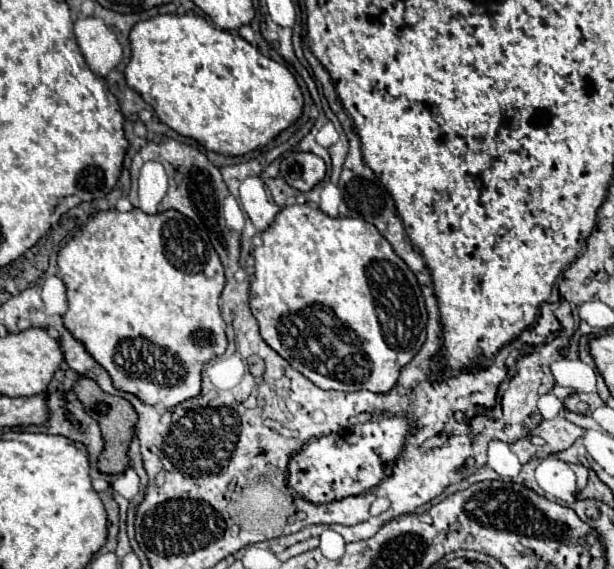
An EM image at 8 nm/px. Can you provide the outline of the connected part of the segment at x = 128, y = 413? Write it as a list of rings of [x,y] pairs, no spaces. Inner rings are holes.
[[[80,378],[74,384],[74,394],[78,396],[78,400],[82,402],[84,410],[98,422],[98,426],[102,430],[104,450],[102,450],[102,454],[98,458],[98,470],[102,474],[120,474],[120,472],[124,472],[128,468],[128,456],[126,456],[126,452],[128,452],[132,434],[134,434],[134,422],[136,422],[134,408],[130,406],[128,400],[102,392],[100,386],[94,380],[90,380],[90,378]],[[116,442],[118,442],[118,458],[116,458]]]

